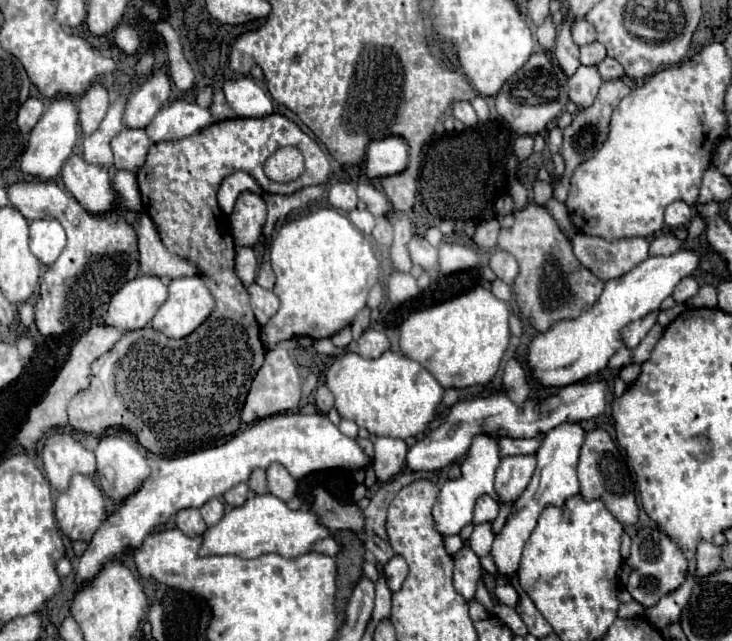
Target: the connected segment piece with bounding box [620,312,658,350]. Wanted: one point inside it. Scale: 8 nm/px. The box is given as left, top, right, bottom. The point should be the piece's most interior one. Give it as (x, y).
(631, 334)

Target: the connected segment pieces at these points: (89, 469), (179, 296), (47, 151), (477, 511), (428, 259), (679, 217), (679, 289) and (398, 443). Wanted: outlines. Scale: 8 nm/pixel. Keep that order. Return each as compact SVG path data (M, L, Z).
M52 430L46 436L42 462L50 484L58 492L64 492L68 488L72 474L94 476L96 472L94 452L78 442L70 430Z
M198 276L168 282L168 298L156 310L150 326L168 338L184 338L212 312L212 294Z
M54 98L40 118L40 122L32 128L28 146L20 158L20 170L28 176L36 176L40 180L52 180L60 174L64 162L72 154L72 148L78 140L78 108L70 98Z
M482 496L476 502L474 508L474 524L484 524L484 522L494 522L498 516L498 504L490 496Z
M414 236L408 242L408 252L414 264L420 264L424 270L436 270L438 262L438 250L428 244L424 236Z
M672 202L668 208L666 208L666 224L668 226L686 226L692 218L692 208L686 204L686 202Z
M686 276L686 278L682 278L682 280L678 282L672 298L674 298L676 302L688 302L696 292L698 292L698 282L696 282L692 276Z
M378 436L374 440L374 470L378 480L388 480L396 476L406 458L406 442L400 438L388 438L388 436Z

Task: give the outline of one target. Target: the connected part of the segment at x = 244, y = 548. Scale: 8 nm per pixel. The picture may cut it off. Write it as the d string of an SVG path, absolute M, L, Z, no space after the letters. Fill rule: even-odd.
M254 494L242 506L226 512L216 526L204 532L200 554L234 554L240 558L258 558L260 554L272 552L284 558L296 558L300 554L308 554L318 540L328 536L330 530L312 510L290 510L286 502L272 494Z

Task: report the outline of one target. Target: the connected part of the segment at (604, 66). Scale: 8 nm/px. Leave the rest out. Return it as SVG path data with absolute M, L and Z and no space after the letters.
M604 58L604 62L598 64L600 76L602 80L612 80L612 78L622 78L624 76L624 68L620 66L620 62L616 62L614 58Z

